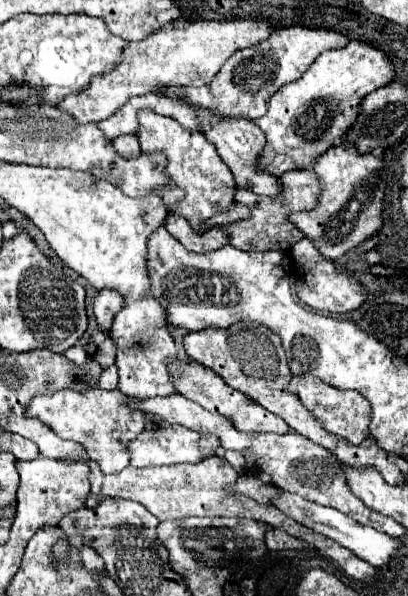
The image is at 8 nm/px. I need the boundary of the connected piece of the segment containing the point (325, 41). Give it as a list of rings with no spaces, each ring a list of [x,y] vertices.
[[[291,26],[275,30],[267,40],[259,42],[253,48],[245,48],[235,52],[215,74],[209,84],[197,88],[185,88],[185,94],[179,98],[169,98],[165,94],[145,94],[131,98],[115,116],[97,122],[103,130],[105,138],[115,140],[123,134],[137,134],[139,122],[137,114],[141,110],[153,110],[161,116],[169,116],[177,120],[189,132],[201,132],[201,122],[197,122],[199,110],[211,110],[223,118],[259,118],[265,114],[265,100],[273,96],[283,84],[289,84],[303,76],[303,72],[315,62],[319,54],[333,48],[343,48],[349,42],[343,34],[335,34],[333,30],[311,30],[303,26]]]

